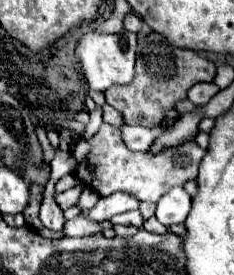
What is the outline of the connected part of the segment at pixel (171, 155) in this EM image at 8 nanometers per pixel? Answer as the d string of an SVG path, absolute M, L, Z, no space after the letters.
M103 124L93 138L79 138L73 148L75 158L75 176L91 186L99 196L111 196L113 192L127 192L137 200L157 202L169 188L183 186L187 180L197 178L197 168L205 150L197 142L185 142L177 148L163 148L161 152L131 152L123 138L121 130Z

